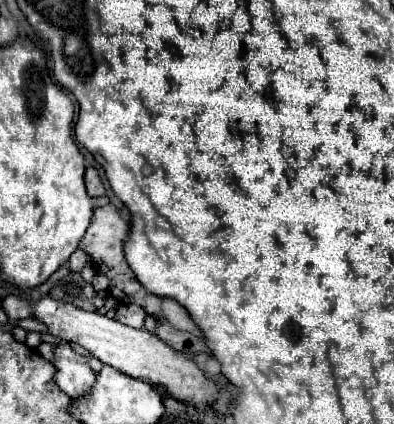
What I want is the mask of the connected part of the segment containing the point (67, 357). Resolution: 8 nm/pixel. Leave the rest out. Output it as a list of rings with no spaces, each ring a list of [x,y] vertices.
[[[67,342],[55,346],[55,368],[55,382],[59,382],[59,388],[71,398],[81,398],[95,386],[97,374],[87,364],[87,356],[71,350]]]

